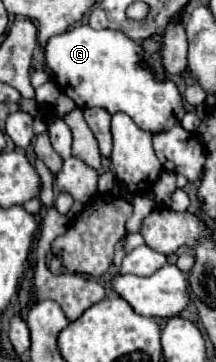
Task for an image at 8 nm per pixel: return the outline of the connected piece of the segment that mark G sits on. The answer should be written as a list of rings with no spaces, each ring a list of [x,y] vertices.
[[[90,25],[70,27],[54,35],[44,47],[46,65],[60,91],[68,95],[78,107],[102,107],[108,113],[126,113],[132,121],[150,133],[160,133],[180,123],[184,115],[182,97],[172,81],[156,81],[156,77],[142,65],[138,43],[130,41],[122,31],[92,29]]]

